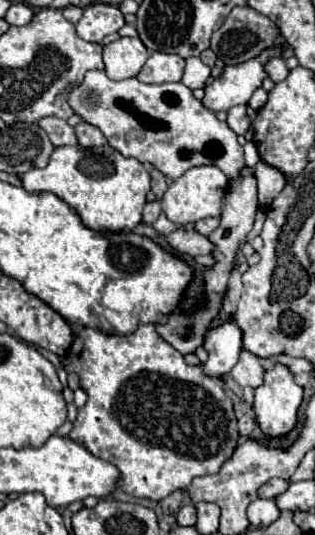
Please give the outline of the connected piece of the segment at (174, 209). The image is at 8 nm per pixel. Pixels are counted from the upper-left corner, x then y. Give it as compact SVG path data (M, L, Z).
M216 166L190 168L178 180L170 182L168 190L164 192L164 196L160 200L160 206L162 206L164 214L168 216L168 220L172 220L176 224L194 224L208 216L220 216L222 198L226 194L226 188L228 188L228 178L224 176L224 172L220 168L216 168Z

